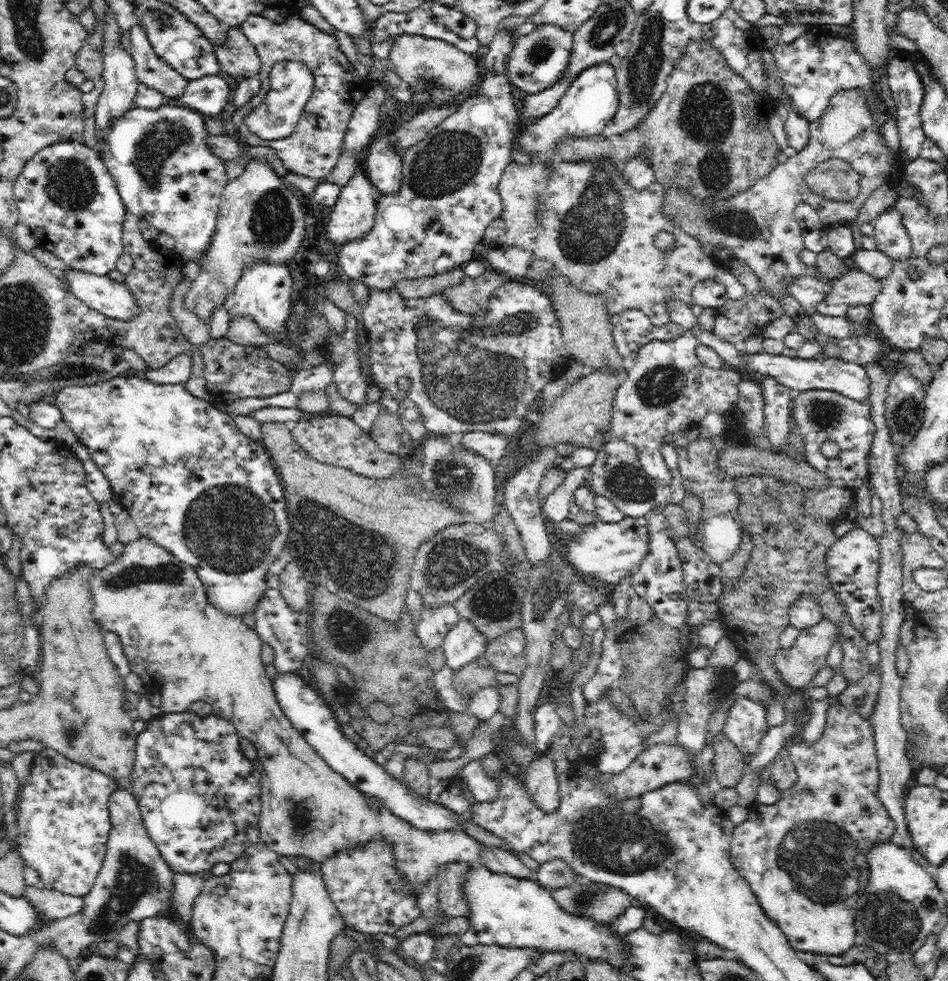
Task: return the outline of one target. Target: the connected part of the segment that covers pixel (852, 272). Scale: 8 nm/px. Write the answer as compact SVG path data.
M852 266L846 274L830 281L830 292L822 302L818 302L816 312L844 317L851 306L870 305L882 285L882 280Z

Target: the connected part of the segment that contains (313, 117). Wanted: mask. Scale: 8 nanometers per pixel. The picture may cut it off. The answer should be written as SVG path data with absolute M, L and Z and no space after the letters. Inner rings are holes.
M298 12L292 13L286 19L286 21L276 23L265 16L251 14L243 23L244 35L247 36L248 42L259 51L260 62L263 62L259 73L261 90L256 96L250 98L250 102L242 106L238 117L233 120L232 124L233 128L239 130L246 138L249 146L274 148L289 173L321 182L338 164L338 156L343 148L343 140L353 110L362 102L362 98L366 98L374 80L370 76L360 76L355 69L357 64L348 61L344 52L340 50L340 44L334 35L324 33L314 24L302 20ZM282 60L294 60L305 64L312 71L315 84L312 96L305 104L304 112L294 132L288 138L282 138L279 141L265 141L252 133L246 121L239 117L245 117L250 110L254 110L258 104L264 102L269 91L269 71L276 62L282 62Z

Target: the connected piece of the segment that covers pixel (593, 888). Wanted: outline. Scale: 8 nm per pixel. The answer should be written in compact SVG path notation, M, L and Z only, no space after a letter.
M580 875L570 887L551 890L551 894L567 914L592 918L599 924L608 924L613 918L621 916L632 900L620 888L588 882Z

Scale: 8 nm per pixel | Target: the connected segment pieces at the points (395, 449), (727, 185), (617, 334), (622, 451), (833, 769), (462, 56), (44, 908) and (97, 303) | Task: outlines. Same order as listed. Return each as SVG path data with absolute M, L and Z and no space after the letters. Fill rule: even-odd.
M380 402L378 404L381 406L381 412L368 434L376 442L377 448L380 448L383 452L398 454L404 428L399 421L399 416L384 410Z
M706 39L692 41L684 56L676 62L674 70L666 80L666 92L658 100L645 121L627 133L604 137L601 134L586 138L562 138L556 142L556 152L564 162L588 162L603 158L614 166L622 168L628 158L641 154L656 174L656 184L665 188L675 186L698 200L719 198L726 200L748 190L760 178L765 178L778 164L778 143L768 126L768 118L774 112L774 101L769 94L758 94L732 70L724 57Z
M628 309L610 316L616 348L623 358L636 358L637 352L650 341L669 341L683 334L682 327L670 321L656 326L638 309Z
M624 440L606 444L598 452L595 461L591 465L589 489L598 495L609 498L624 513L625 517L645 517L646 514L650 514L656 508L664 508L671 503L681 505L686 492L680 471L677 468L677 449L667 444L661 448L661 454L668 464L673 467L672 480L670 480L668 486L658 483L656 479L642 470L638 454L639 451Z
M836 702L829 707L828 714L826 714L826 726L824 732L819 739L816 739L811 745L804 743L804 739L799 736L788 740L787 748L789 749L790 756L792 757L796 772L798 773L798 780L792 788L784 790L781 797L775 803L767 802L753 802L748 807L748 816L742 824L735 826L732 832L731 846L730 846L730 859L732 865L735 867L740 877L743 877L752 891L756 895L763 912L770 918L786 935L790 941L792 948L797 951L813 952L816 954L826 955L840 955L844 954L846 950L850 950L855 945L856 928L854 928L854 892L860 890L860 878L868 878L869 874L869 861L868 856L870 850L875 845L880 845L880 842L891 840L892 834L895 831L895 822L892 820L885 806L879 801L877 792L879 787L879 768L878 757L876 754L876 747L874 746L874 729L872 723L863 715L851 711L846 708L842 703Z
M418 34L401 35L390 48L388 58L390 68L406 82L406 85L413 86L418 92L429 94L429 100L431 100L429 105L436 107L448 104L450 100L454 100L464 92L472 93L472 90L480 84L483 74L483 68L477 63L474 54L458 50L444 40Z
M36 885L26 886L23 898L26 898L26 901L36 907L40 915L46 916L50 921L66 919L84 909L82 897L70 896Z
M73 268L62 273L78 300L94 310L118 320L132 320L140 312L132 291L125 283L108 275L98 276Z

